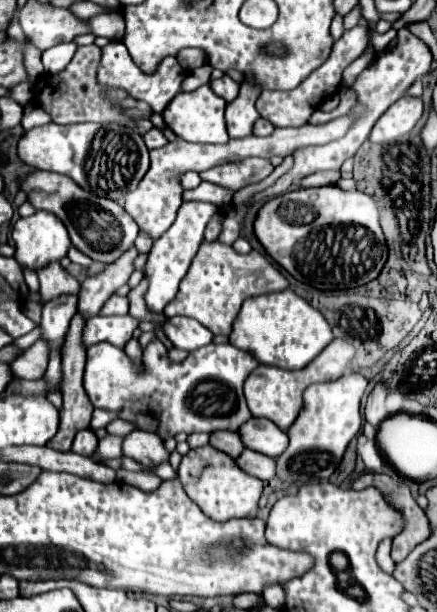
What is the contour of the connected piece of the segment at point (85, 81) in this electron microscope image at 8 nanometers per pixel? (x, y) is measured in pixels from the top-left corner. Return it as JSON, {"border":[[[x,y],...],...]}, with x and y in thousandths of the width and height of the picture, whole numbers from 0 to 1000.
{"border":[[[197,74],[178,77],[165,100],[137,116],[137,119],[105,119],[96,123],[78,145],[73,145],[73,168],[96,175],[114,191],[119,201],[156,204],[156,201],[188,201],[188,198],[224,198],[224,201],[307,201],[316,194],[302,194],[284,185],[275,175],[275,165],[293,158],[293,152],[275,142],[243,142],[229,139],[220,129],[220,116],[229,106],[233,80],[224,74]]]}

